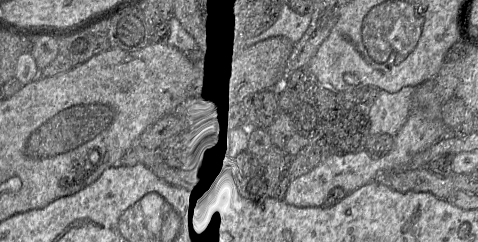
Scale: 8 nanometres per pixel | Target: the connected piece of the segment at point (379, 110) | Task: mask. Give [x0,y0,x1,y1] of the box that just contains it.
[368,87,416,136]

